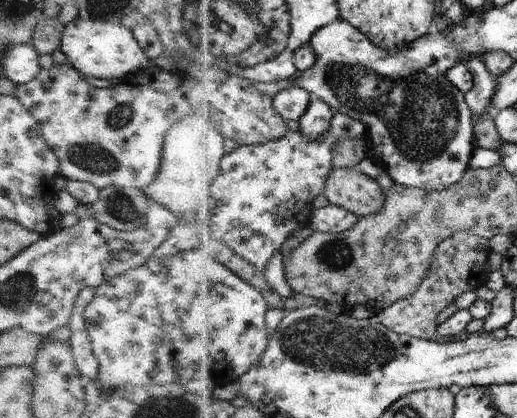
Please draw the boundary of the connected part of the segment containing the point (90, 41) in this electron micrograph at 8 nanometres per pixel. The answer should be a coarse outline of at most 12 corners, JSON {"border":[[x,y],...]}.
{"border":[[77,18],[59,50],[83,77],[126,80],[149,57],[121,23]]}

